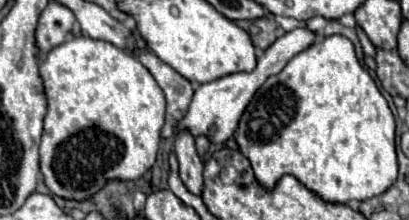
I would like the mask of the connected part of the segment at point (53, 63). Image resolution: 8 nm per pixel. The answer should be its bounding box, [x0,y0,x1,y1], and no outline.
[40,35,166,201]

